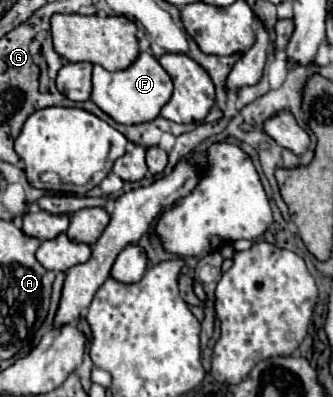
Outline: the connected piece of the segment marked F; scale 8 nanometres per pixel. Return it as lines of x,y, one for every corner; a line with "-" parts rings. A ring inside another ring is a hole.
140,52
140,56
126,70
108,72
102,66
94,66
92,102
120,124
140,124
154,120
160,114
160,108
170,100
170,96
172,78
148,52

